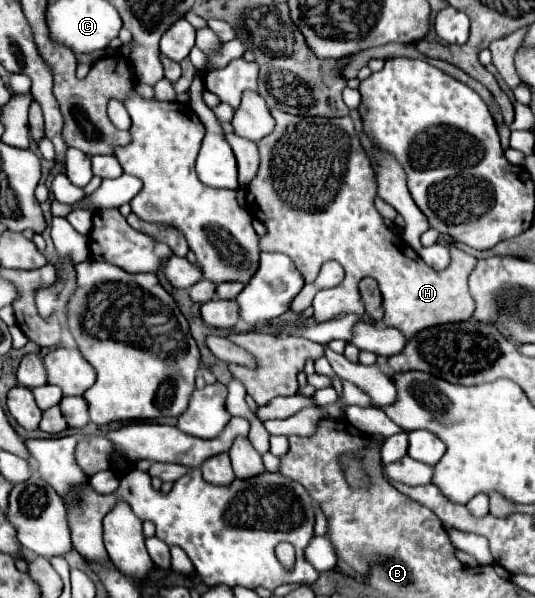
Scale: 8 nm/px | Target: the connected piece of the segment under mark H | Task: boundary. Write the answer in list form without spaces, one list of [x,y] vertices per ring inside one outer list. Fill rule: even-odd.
[[[271,109],[271,115],[275,119],[275,131],[265,139],[261,139],[259,143],[261,167],[257,177],[247,187],[247,209],[255,219],[259,219],[267,227],[267,233],[259,239],[261,251],[277,251],[289,255],[297,265],[297,269],[303,273],[307,283],[317,279],[319,269],[325,261],[333,259],[343,265],[345,279],[337,287],[323,289],[315,295],[313,319],[317,321],[335,319],[337,315],[345,315],[347,311],[363,313],[359,281],[363,277],[373,277],[379,283],[383,295],[383,309],[385,309],[383,323],[409,335],[409,339],[415,337],[419,331],[435,325],[467,321],[473,315],[475,307],[473,297],[469,295],[467,277],[473,271],[477,259],[457,247],[449,247],[451,265],[443,271],[435,271],[405,241],[401,241],[391,229],[387,229],[383,217],[375,209],[375,195],[377,195],[375,173],[371,169],[365,151],[361,151],[361,143],[353,129],[351,117],[339,119],[297,117],[283,113],[279,109]]]

